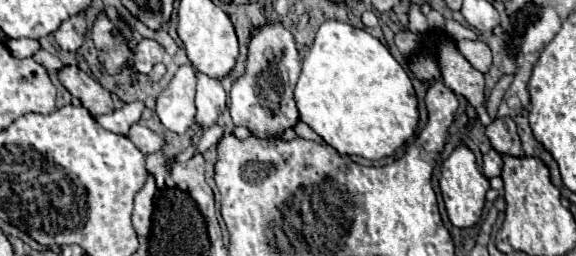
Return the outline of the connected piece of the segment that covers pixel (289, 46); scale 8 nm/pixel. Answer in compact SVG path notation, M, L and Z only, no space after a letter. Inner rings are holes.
M268 21L262 27L254 27L248 41L248 55L246 55L246 71L242 77L238 77L230 91L230 115L234 125L244 125L252 131L252 135L260 139L272 139L280 135L284 129L294 127L298 121L298 109L294 105L294 85L298 81L300 73L300 57L296 49L294 35L288 27L284 27L280 21Z

